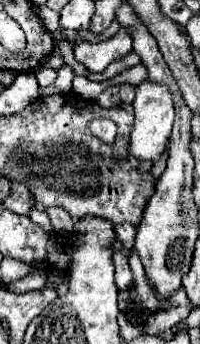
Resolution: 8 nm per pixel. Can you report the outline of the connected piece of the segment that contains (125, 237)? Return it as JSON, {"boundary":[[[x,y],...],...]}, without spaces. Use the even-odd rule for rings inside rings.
{"boundary":[[[117,223],[117,225],[115,225],[115,235],[117,235],[117,239],[123,243],[123,247],[131,249],[133,243],[135,243],[137,227],[133,227],[131,223]]]}

